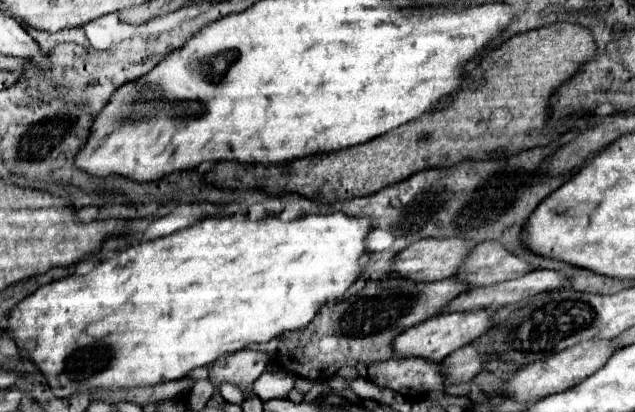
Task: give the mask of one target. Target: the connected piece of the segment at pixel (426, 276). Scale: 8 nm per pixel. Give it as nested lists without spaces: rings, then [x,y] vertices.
[[[426,238],[420,242],[410,244],[408,248],[400,250],[394,256],[392,262],[392,276],[396,278],[412,278],[414,282],[434,282],[434,280],[444,280],[456,274],[458,266],[462,260],[468,256],[468,252],[474,248],[474,242],[466,242],[460,238],[448,238],[448,240],[438,240],[438,238]]]

